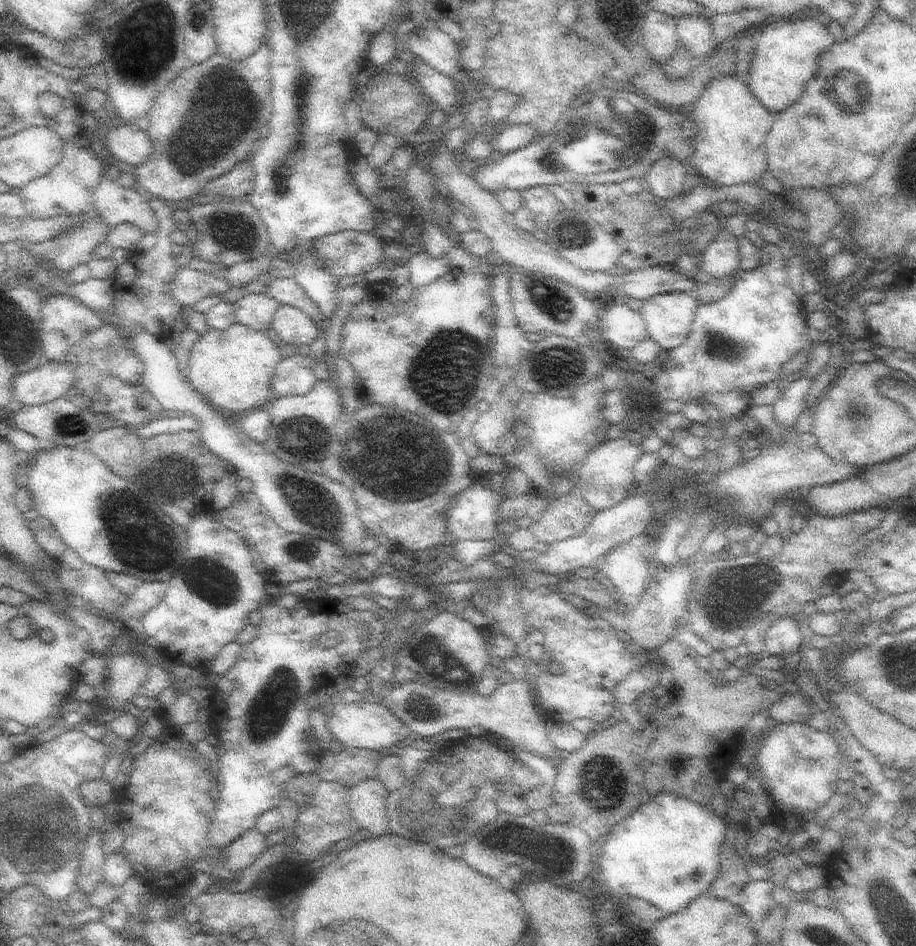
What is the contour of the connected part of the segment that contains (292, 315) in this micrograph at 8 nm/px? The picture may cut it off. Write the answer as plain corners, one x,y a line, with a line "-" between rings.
279,306
273,314
271,328
283,344
289,346
311,346
317,338
317,326
307,314
291,306

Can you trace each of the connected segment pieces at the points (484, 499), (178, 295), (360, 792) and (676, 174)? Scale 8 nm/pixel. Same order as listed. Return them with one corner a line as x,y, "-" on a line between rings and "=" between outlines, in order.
473,478
471,486
457,492
451,508
447,510
445,526
447,532
451,534
453,540
469,540
469,542
489,542
497,534
497,518
499,518
499,508
503,504
503,496
499,490
493,486
483,484
481,478
=
181,266
181,270
169,282
169,294
183,308
191,308
197,302
201,302
203,298
213,298
213,296
225,294
229,290
231,290
231,286
227,284
225,278
219,280
211,274
191,270
189,266
=
365,778
349,788
349,810
365,836
381,838
389,832
387,788
377,778
=
661,158
651,164
643,184
657,200
671,200
689,188
687,166
675,158

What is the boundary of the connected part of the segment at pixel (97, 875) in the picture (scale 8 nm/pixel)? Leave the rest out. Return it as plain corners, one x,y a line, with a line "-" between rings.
91,830
89,838
83,848
79,874
77,874
77,888
89,896
93,890
99,890
97,886
103,884
103,866
107,860
107,854
103,852
103,838
99,830

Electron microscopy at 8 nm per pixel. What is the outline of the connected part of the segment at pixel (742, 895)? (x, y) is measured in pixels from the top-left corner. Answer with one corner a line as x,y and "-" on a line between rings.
749,880
743,890
731,898
731,904
751,920
753,930
761,930
765,916
775,906
773,888
769,880

